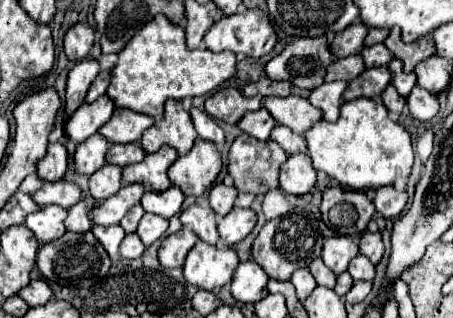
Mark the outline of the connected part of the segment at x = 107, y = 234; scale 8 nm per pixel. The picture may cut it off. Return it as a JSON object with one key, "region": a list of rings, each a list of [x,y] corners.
{"region":[[[95,225],[93,227],[93,235],[105,247],[105,251],[109,253],[109,257],[115,259],[117,253],[119,253],[119,245],[121,245],[121,241],[125,237],[121,225],[111,225],[111,227],[99,227],[99,225]]]}

